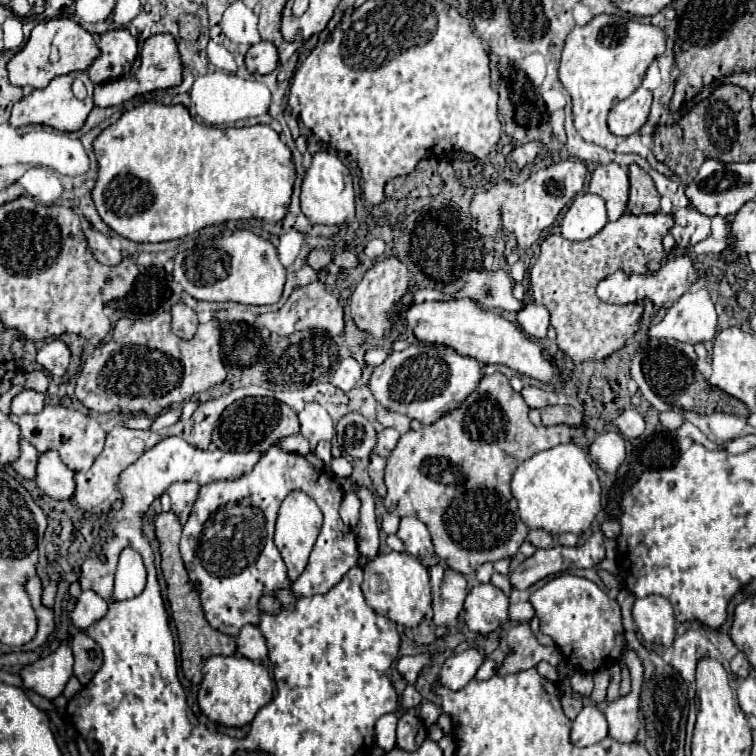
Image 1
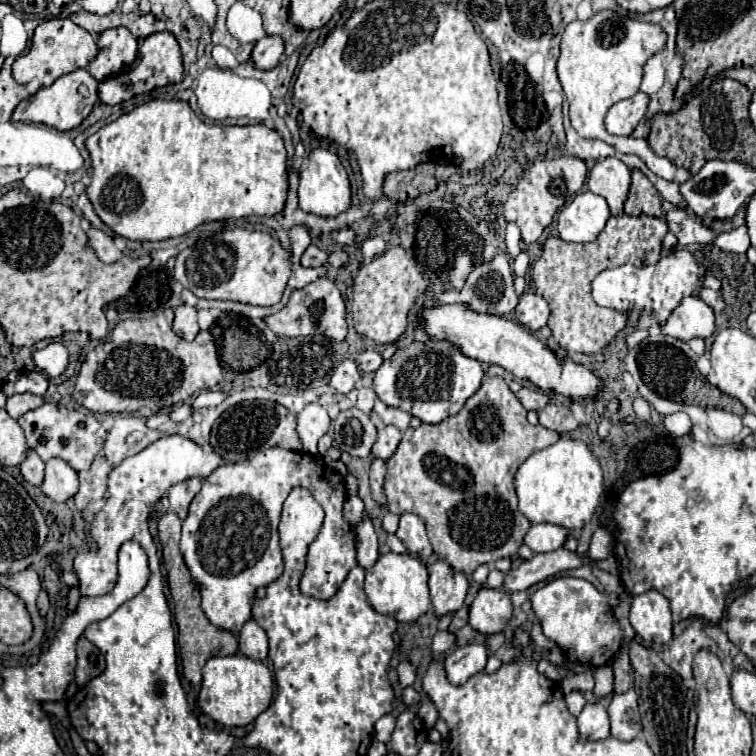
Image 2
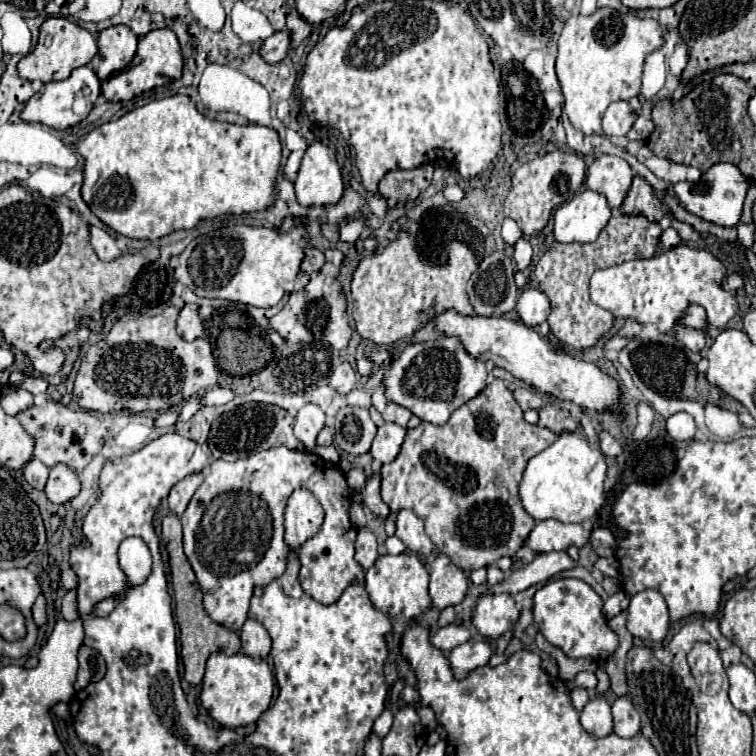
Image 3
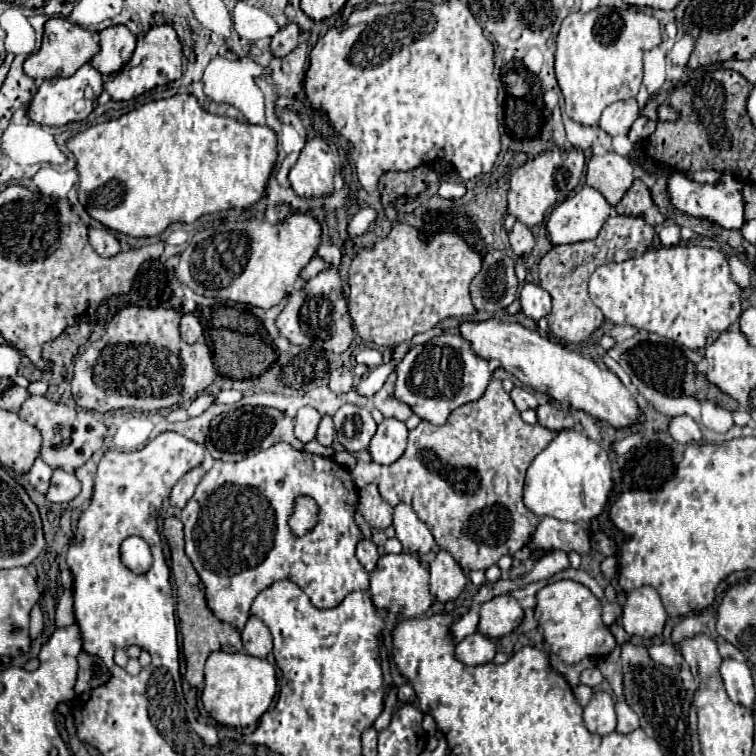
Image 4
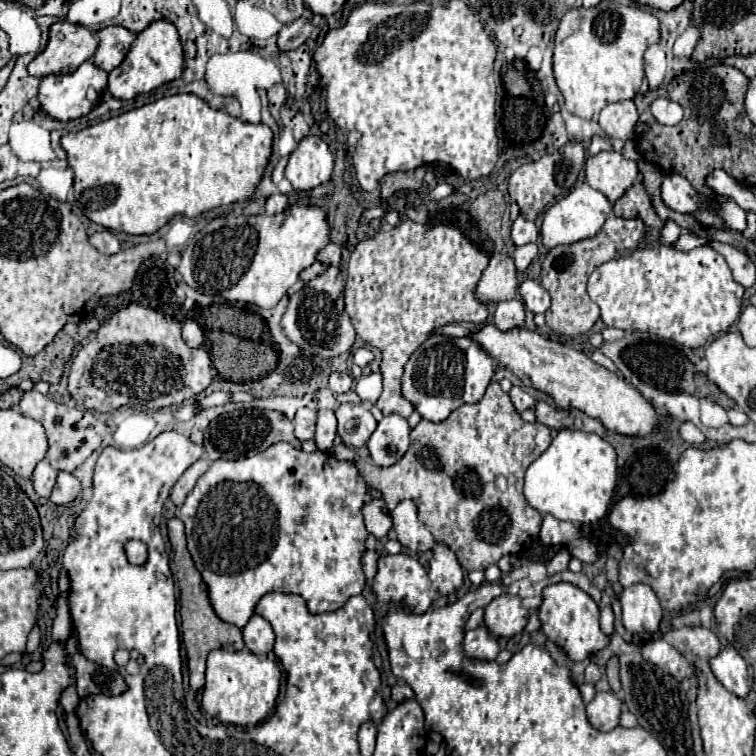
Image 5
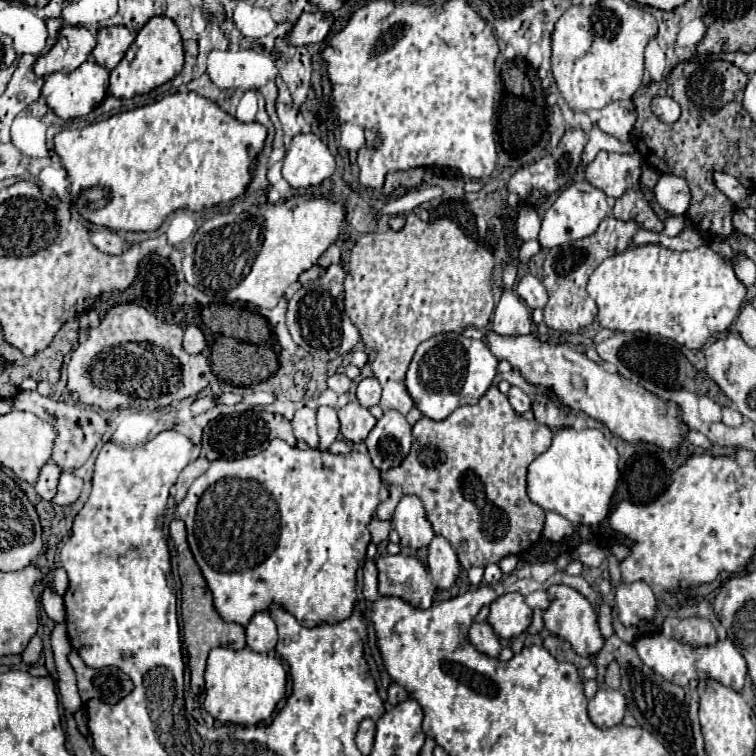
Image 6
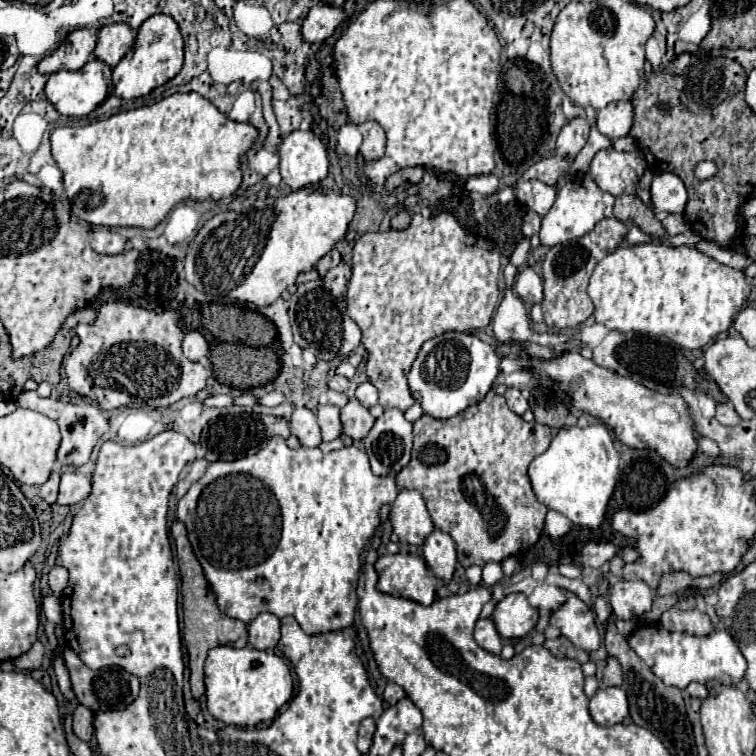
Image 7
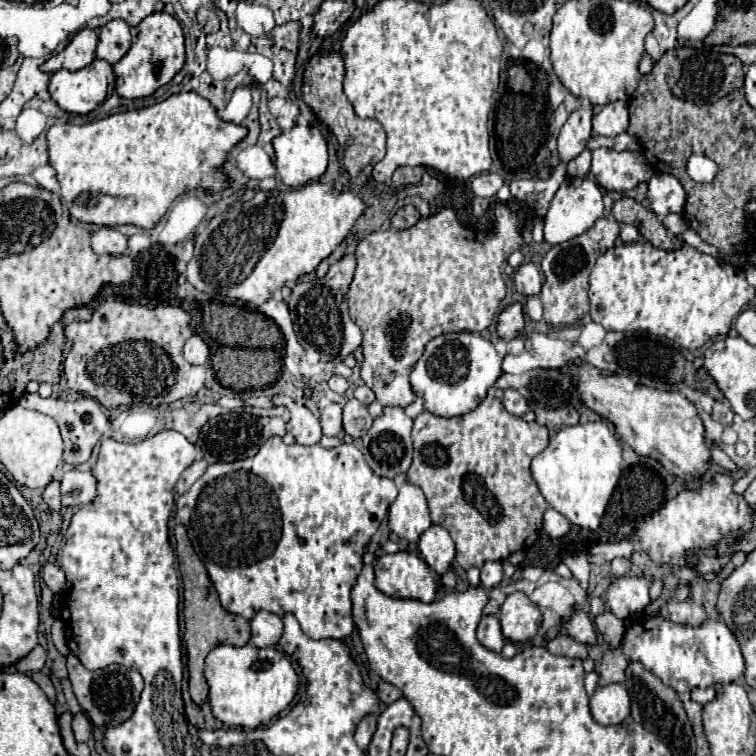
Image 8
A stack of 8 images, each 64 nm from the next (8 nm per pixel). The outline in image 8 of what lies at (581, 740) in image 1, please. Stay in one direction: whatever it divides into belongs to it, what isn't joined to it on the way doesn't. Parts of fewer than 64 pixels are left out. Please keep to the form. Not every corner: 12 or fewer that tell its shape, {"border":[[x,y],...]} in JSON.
{"border":[[624,684],[596,688],[590,712],[602,726],[630,716]]}

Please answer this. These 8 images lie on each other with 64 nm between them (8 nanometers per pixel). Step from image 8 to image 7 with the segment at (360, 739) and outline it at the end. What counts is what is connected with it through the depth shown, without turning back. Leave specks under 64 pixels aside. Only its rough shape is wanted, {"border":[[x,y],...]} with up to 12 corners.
{"border":[[366,718],[358,730],[358,750],[370,750],[374,718]]}

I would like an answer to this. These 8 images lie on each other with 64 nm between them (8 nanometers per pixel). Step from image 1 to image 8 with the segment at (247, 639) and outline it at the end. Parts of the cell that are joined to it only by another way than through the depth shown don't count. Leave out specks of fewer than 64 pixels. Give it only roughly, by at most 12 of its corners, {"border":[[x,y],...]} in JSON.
{"border":[[260,610],[252,620],[252,642],[276,646],[282,618]]}

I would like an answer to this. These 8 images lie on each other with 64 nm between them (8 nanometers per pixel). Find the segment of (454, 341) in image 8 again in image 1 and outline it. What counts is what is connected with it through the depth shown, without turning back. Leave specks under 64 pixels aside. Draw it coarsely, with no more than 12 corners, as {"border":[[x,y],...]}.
{"border":[[416,342],[374,368],[384,408],[422,424],[456,410],[482,366]]}

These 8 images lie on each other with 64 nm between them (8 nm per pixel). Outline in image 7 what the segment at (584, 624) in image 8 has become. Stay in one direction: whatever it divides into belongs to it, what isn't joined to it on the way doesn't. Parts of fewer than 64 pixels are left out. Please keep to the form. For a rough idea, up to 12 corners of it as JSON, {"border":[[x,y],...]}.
{"border":[[568,592],[550,624],[592,652],[600,630],[590,606]]}

